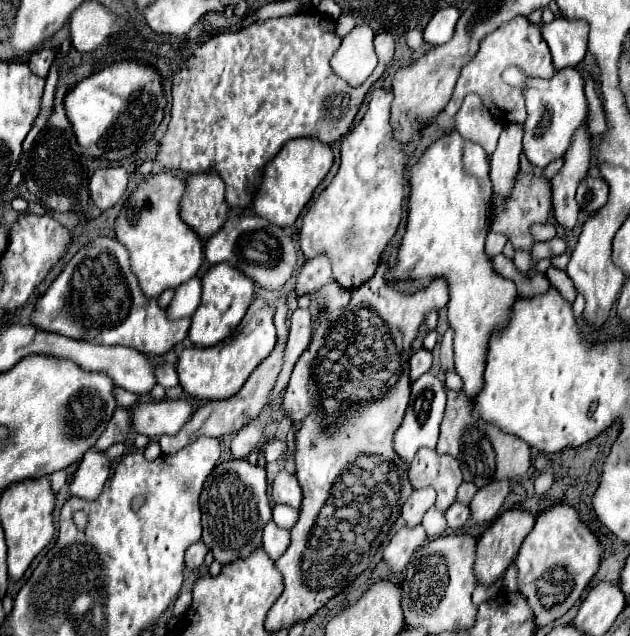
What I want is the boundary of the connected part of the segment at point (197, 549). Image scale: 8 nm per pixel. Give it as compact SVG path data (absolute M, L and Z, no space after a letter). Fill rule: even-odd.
M196 542L186 550L186 568L188 570L198 570L204 562L204 556L208 554L208 548L204 546L204 542Z

